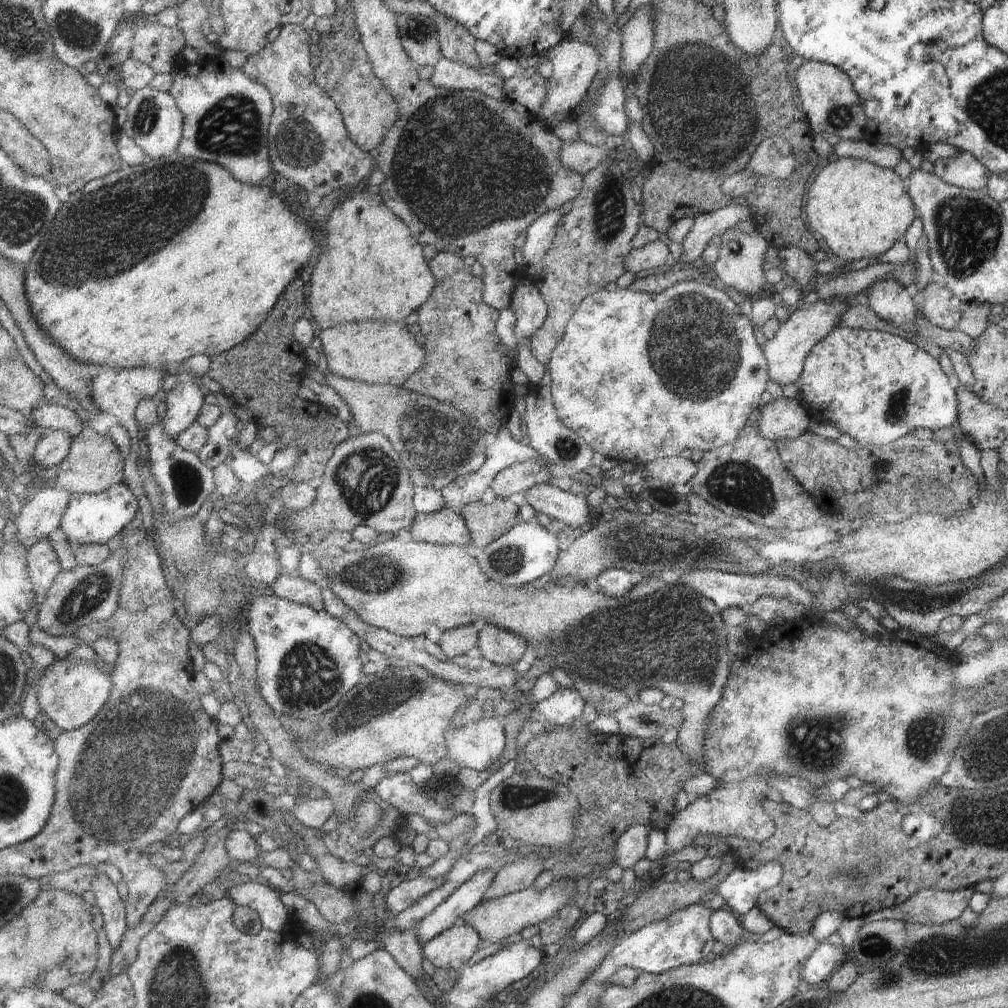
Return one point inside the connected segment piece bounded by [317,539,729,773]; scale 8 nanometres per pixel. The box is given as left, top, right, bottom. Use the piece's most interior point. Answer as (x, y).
(404, 588)

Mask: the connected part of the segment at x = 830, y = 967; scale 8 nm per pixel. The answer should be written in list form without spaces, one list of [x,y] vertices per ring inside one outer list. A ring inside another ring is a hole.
[[[818,943],[810,957],[803,963],[800,977],[804,986],[822,984],[845,959],[845,947],[829,943]]]

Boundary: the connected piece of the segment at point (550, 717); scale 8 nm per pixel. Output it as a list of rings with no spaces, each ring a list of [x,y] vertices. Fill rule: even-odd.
[[[562,687],[549,698],[539,702],[538,707],[550,723],[565,727],[583,717],[585,701],[579,692]]]

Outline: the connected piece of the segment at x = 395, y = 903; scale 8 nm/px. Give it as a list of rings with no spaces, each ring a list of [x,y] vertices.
[[[419,876],[410,881],[402,880],[400,885],[396,886],[386,895],[386,915],[394,916],[407,910],[407,907],[417,902],[419,897],[440,887],[445,877],[442,876],[435,880],[426,880],[424,877]]]

